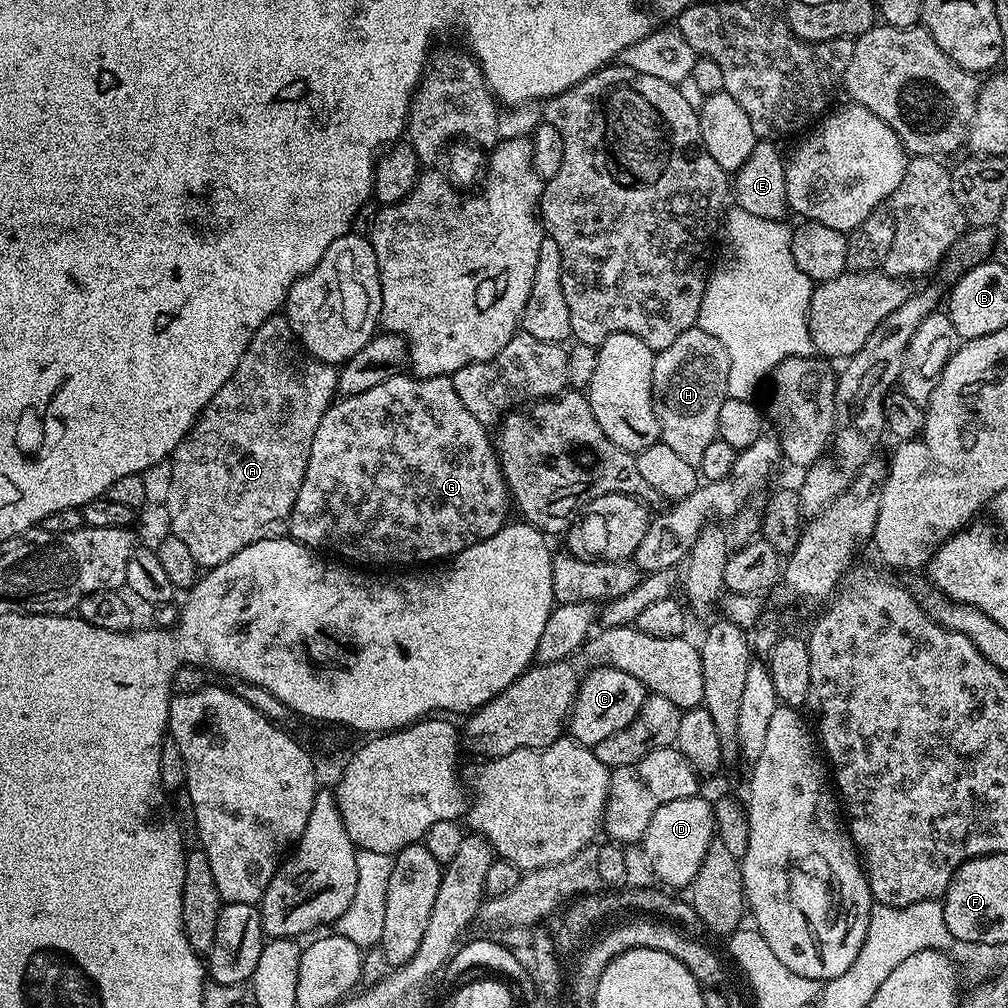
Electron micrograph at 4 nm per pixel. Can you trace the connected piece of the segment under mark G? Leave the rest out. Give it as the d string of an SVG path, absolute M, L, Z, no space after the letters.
M401 374L382 382L382 386L373 386L371 390L365 390L362 394L337 399L326 410L322 422L318 422L318 431L314 433L314 446L310 446L310 458L306 466L306 474L302 478L302 490L298 490L292 517L288 519L287 535L313 550L329 548L330 551L345 556L348 559L345 561L355 562L357 565L424 564L423 566L428 566L433 562L443 562L457 556L462 550L498 534L498 530L504 527L509 519L510 493L488 432L489 429L480 424L478 418L474 418L474 414L466 410L466 406L462 406L462 398L458 398L458 390L454 390L451 379L447 376L419 377L415 374Z

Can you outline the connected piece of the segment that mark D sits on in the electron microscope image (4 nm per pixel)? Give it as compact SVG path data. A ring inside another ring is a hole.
M697 794L658 806L658 810L654 810L654 818L650 818L650 826L646 826L644 831L642 847L646 858L652 860L656 880L669 890L687 889L717 835L713 801L702 797Z

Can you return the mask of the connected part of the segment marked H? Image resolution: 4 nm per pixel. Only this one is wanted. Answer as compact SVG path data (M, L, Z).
M701 328L686 330L679 338L670 342L670 346L659 349L654 355L654 374L652 375L652 405L654 414L660 423L660 440L670 450L675 450L686 462L697 466L702 462L702 454L710 442L717 440L718 409L729 396L728 379L730 378L730 358L726 354L726 346L718 342L718 338L706 334Z

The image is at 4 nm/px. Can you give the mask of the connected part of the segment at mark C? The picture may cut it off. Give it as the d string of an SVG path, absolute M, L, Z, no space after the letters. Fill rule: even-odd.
M607 666L593 667L581 679L580 691L576 694L576 703L572 705L572 714L566 725L571 739L586 745L587 748L595 749L596 744L602 742L602 738L610 738L610 734L634 722L638 710L642 710L645 695L644 684L638 682L634 674L626 674L622 670Z

